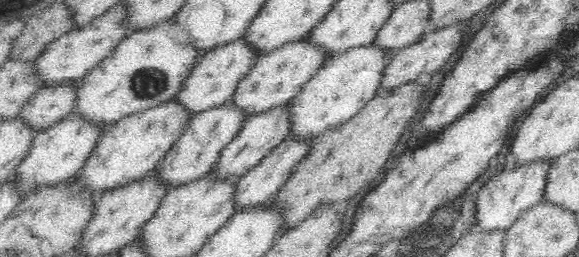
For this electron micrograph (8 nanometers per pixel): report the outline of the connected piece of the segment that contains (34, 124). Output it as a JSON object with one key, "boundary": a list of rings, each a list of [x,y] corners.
{"boundary":[[[76,81],[63,83],[59,87],[47,87],[38,89],[18,111],[18,118],[24,123],[30,131],[41,132],[55,125],[59,120],[63,120],[69,115],[74,106],[74,91],[76,90]]]}

